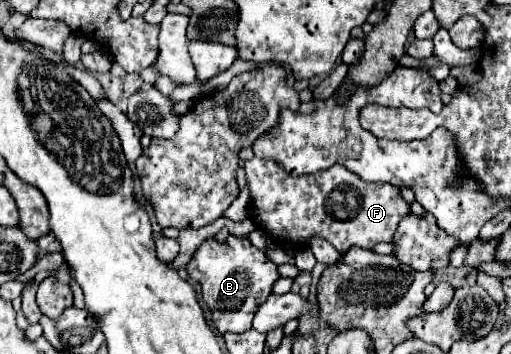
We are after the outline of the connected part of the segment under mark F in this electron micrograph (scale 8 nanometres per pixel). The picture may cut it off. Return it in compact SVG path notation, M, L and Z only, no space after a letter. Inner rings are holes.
M254 156L244 164L244 170L250 184L250 218L260 230L278 240L280 248L282 244L304 248L312 236L328 240L342 254L350 246L372 248L378 242L390 242L402 216L410 212L396 186L362 182L340 164L294 178L276 162Z

